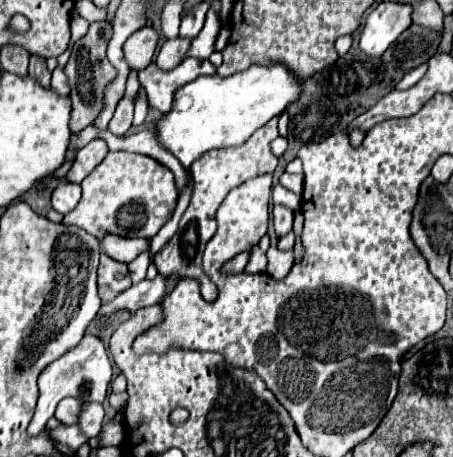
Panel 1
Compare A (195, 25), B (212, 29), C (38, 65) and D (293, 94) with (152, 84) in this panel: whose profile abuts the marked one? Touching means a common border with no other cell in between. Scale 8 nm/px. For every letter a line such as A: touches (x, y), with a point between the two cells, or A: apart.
A: apart
B: touches (196, 57)
C: apart
D: touches (181, 86)

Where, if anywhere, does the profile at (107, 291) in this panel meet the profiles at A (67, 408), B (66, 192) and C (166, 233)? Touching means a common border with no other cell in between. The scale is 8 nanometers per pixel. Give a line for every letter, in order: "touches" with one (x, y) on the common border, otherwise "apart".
A: apart
B: apart
C: apart

